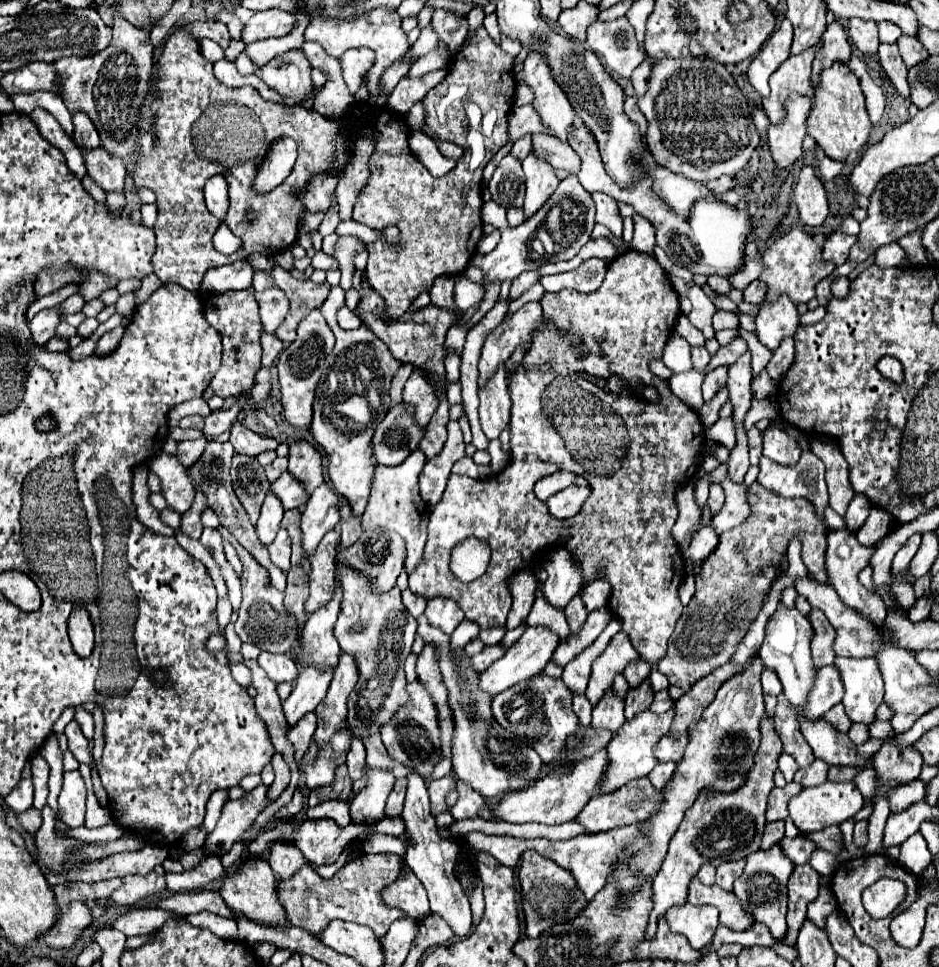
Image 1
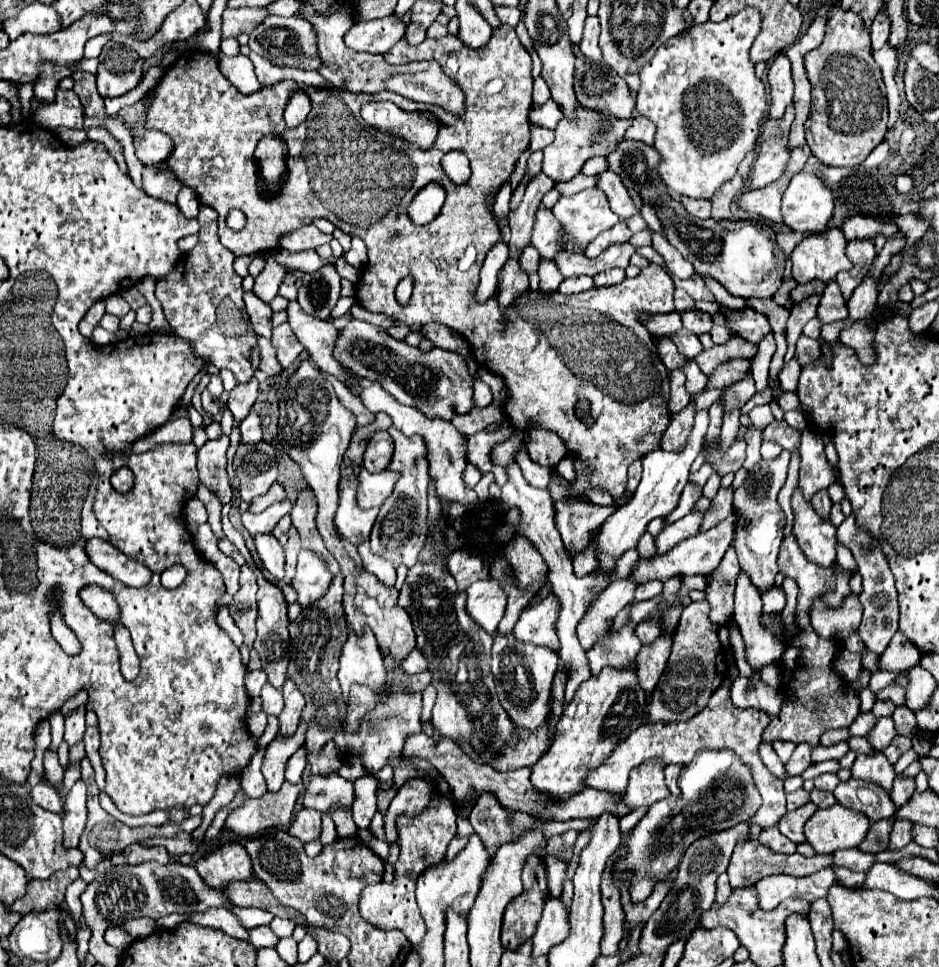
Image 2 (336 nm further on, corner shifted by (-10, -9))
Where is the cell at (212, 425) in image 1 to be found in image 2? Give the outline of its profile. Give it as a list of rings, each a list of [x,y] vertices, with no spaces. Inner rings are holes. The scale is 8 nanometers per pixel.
[[[255,376],[247,384],[237,384],[229,392],[227,406],[229,406],[229,410],[237,422],[241,422],[251,412],[255,398],[257,398],[257,378]]]

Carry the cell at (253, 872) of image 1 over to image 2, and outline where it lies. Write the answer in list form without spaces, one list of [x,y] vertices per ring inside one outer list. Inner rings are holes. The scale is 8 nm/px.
[[[227,842],[209,856],[203,856],[195,864],[203,882],[213,888],[223,888],[233,878],[249,880],[253,876],[251,858],[241,842]]]

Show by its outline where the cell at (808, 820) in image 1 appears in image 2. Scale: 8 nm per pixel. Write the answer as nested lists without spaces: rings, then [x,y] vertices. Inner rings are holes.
[[[841,804],[817,810],[805,824],[807,842],[817,854],[833,854],[841,848],[855,848],[869,830],[869,818]]]

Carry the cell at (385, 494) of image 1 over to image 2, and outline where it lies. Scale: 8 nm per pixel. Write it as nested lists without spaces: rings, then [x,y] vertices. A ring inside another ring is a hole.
[[[367,470],[359,472],[359,486],[357,486],[357,504],[367,510],[373,506],[381,506],[385,498],[393,492],[393,486],[397,484],[397,472],[377,472],[371,474]]]

